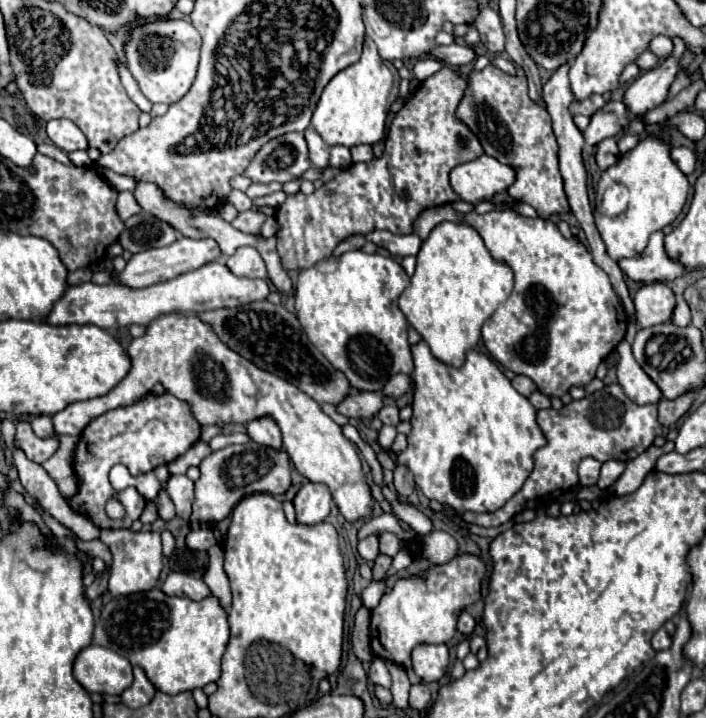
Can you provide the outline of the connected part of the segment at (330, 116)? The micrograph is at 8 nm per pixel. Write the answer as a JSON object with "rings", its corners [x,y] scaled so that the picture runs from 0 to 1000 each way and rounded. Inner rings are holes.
{"rings":[[[518,54],[510,85],[476,102],[459,121],[459,130],[442,163],[442,174],[450,182],[450,188],[465,202],[501,205],[510,199],[535,199],[547,185],[547,160],[552,152],[550,132],[555,124],[555,113],[558,107],[550,96],[550,88],[535,77],[530,57]]]}

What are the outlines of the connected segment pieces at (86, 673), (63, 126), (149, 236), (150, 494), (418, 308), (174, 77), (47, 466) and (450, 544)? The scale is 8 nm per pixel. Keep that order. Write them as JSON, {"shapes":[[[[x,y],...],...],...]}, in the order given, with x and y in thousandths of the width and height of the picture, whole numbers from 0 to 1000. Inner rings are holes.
{"shapes":[[[[127,898],[113,907],[105,926],[108,948],[127,965],[170,968],[187,954],[187,926],[164,907]]],[[[96,166],[68,169],[68,191],[76,196],[76,202],[82,202],[93,213],[110,210],[110,208],[113,210],[125,208],[125,196],[122,196],[119,185]]],[[[207,297],[187,299],[176,313],[178,316],[170,325],[167,338],[184,352],[195,352],[212,344],[232,344],[249,336],[249,322],[238,311],[224,308]]],[[[212,656],[212,659],[204,659],[204,662],[193,664],[190,667],[190,678],[195,681],[195,687],[204,695],[218,695],[224,689],[224,684],[227,684],[227,670],[221,667],[218,656]]],[[[629,308],[612,319],[589,355],[589,377],[581,400],[567,411],[567,433],[578,450],[609,481],[612,494],[632,508],[652,511],[660,489],[680,475],[686,447],[720,416],[728,397],[728,380],[711,364],[703,364],[688,347],[683,330],[657,308]]],[[[221,26],[195,38],[184,40],[184,52],[176,63],[178,91],[198,118],[198,127],[215,143],[235,143],[244,146],[258,138],[275,107],[280,93],[280,74],[283,74],[283,46],[275,40],[269,29],[261,26]]],[[[85,609],[85,625],[59,645],[59,650],[79,670],[84,684],[96,698],[96,692],[105,692],[109,685],[106,660],[102,659],[102,631],[108,625],[108,614],[113,609]]],[[[613,740],[601,751],[598,776],[606,776],[612,784],[626,787],[647,773],[649,758],[646,751],[630,740]]]]}

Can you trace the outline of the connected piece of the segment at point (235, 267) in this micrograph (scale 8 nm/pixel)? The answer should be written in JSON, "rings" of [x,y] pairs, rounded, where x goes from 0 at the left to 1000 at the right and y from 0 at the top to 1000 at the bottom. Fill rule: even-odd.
{"rings":[[[340,344],[329,358],[323,358],[320,372],[337,386],[377,389],[377,369],[360,344]]]}

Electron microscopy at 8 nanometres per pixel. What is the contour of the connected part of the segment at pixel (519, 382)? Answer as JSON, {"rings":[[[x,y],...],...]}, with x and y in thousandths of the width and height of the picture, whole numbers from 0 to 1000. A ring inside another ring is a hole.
{"rings":[[[731,522],[725,528],[725,536],[734,547],[739,547],[742,553],[751,553],[756,545],[759,545],[759,533],[751,528],[751,525],[742,525],[742,522]]]}

